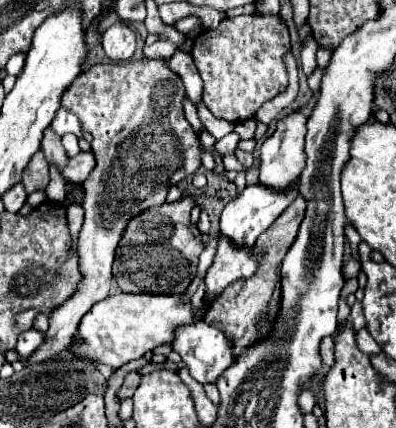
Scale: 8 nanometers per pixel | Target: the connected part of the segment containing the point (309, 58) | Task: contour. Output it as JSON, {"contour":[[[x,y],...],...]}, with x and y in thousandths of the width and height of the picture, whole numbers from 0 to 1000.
{"contour":[[[785,77],[770,100],[775,100],[775,105],[770,105],[765,119],[760,119],[760,161],[765,161],[770,180],[780,180],[780,175],[795,166],[795,157],[801,157],[798,121],[801,114],[806,114],[806,105],[801,105],[801,98],[790,91]]]}

